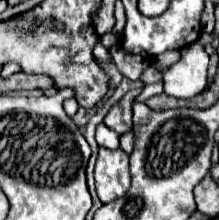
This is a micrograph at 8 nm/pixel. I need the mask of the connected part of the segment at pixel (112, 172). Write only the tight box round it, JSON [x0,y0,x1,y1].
[94,146,130,204]

